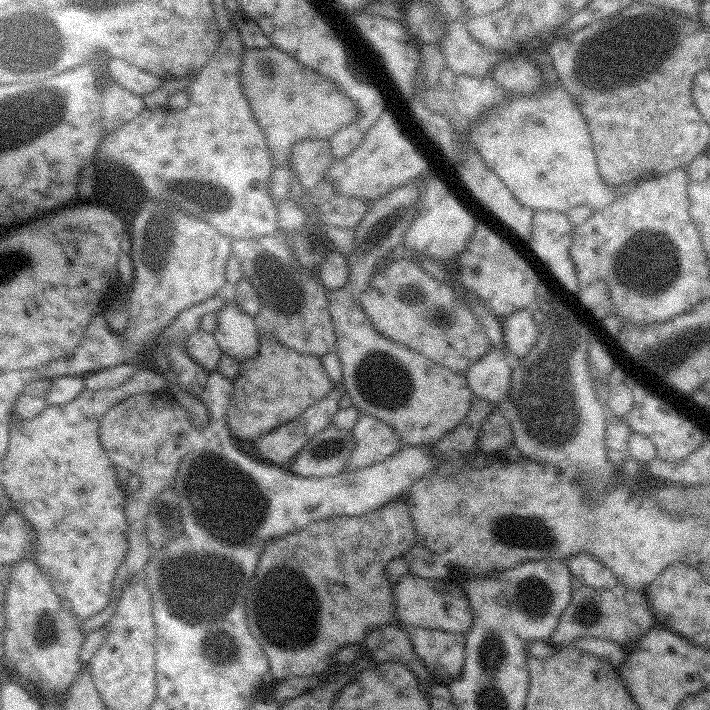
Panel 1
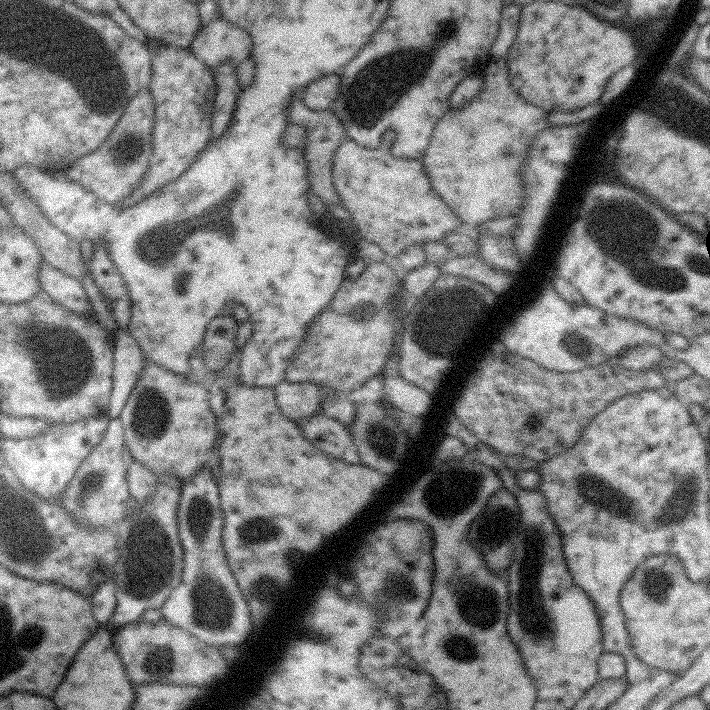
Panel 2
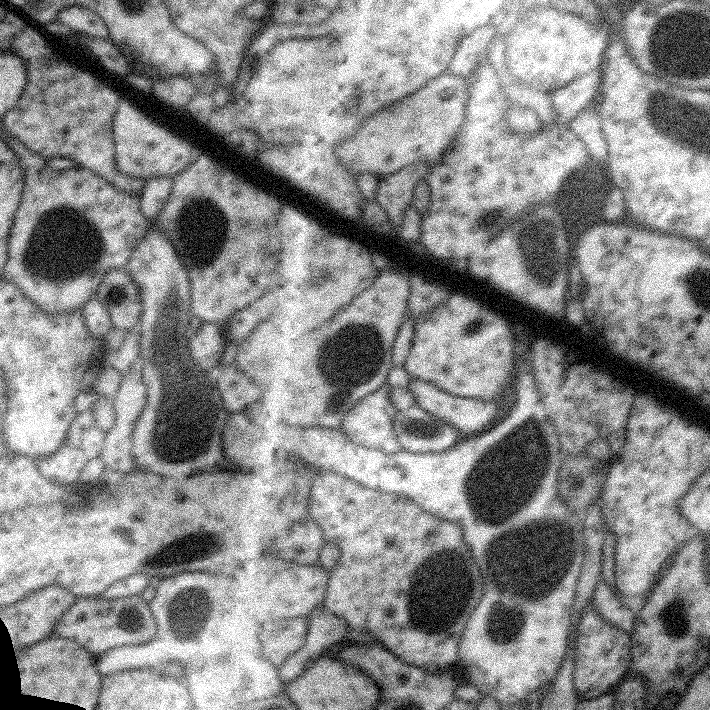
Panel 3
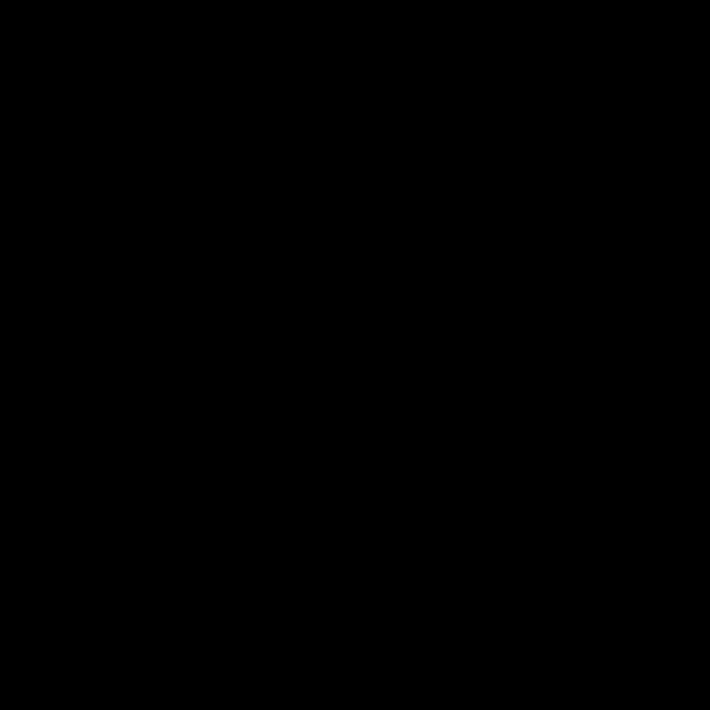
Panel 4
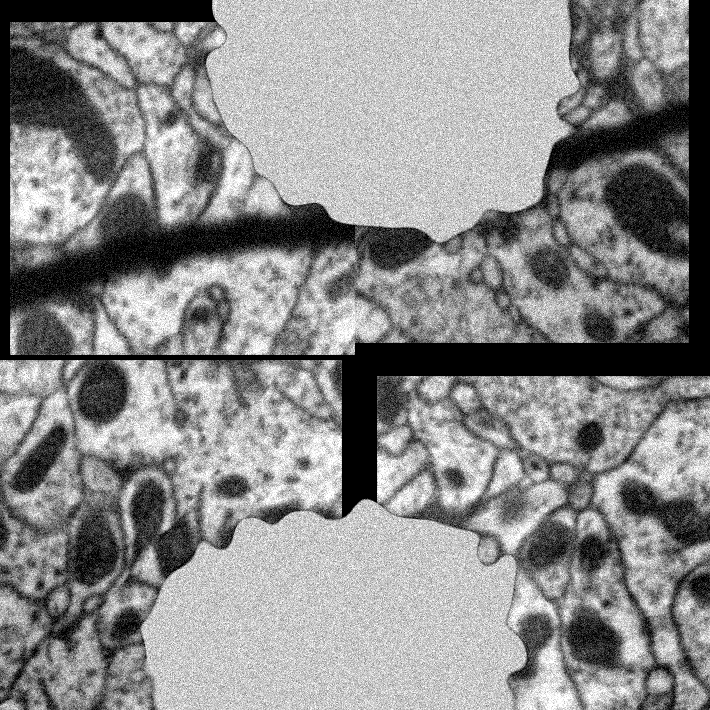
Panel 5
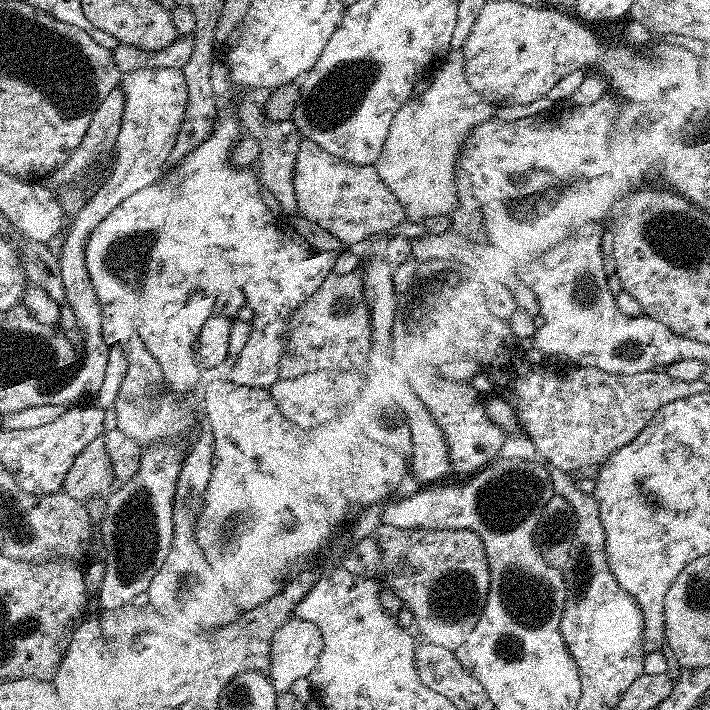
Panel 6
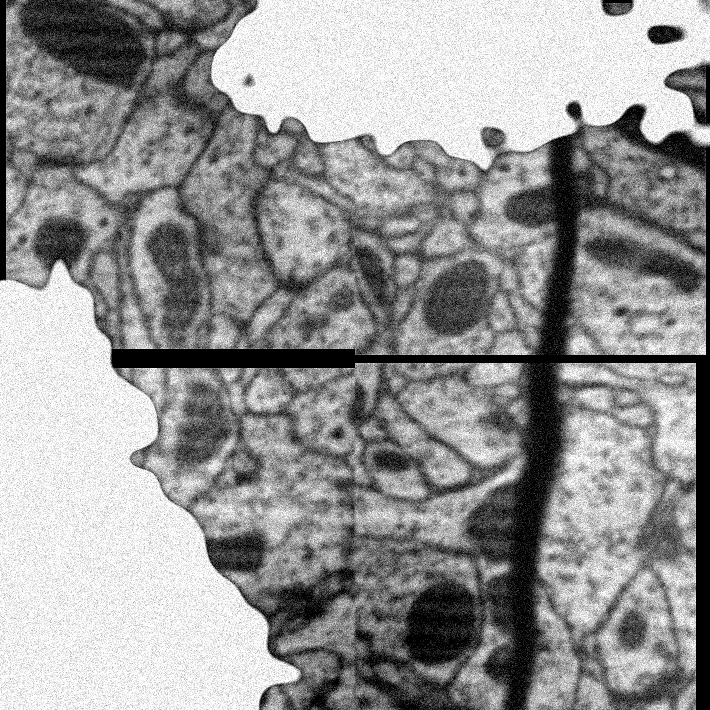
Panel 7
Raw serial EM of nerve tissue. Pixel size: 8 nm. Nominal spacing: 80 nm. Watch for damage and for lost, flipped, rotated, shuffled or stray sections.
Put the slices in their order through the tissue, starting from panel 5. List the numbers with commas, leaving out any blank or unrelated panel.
5, 2, 6, 7, 1, 3

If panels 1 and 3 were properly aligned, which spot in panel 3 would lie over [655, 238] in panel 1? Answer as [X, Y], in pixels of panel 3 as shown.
[54, 219]

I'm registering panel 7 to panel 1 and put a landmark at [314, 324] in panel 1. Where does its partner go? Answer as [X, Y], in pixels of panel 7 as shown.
[424, 335]

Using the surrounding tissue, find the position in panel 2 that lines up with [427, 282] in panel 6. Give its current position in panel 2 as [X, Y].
[443, 296]

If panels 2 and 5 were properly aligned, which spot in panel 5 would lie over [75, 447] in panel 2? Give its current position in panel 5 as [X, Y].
[23, 418]

